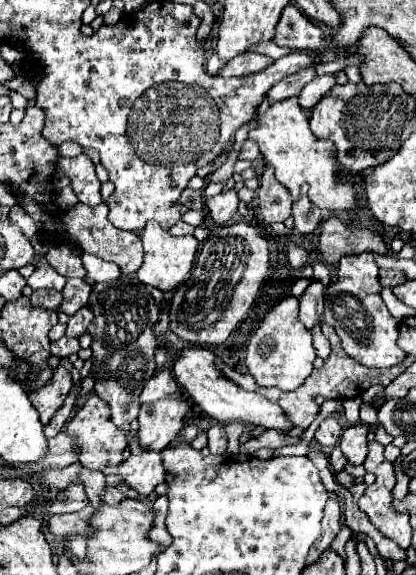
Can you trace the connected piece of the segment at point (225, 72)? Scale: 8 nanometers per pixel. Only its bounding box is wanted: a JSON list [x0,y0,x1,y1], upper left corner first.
[221,52,273,76]

